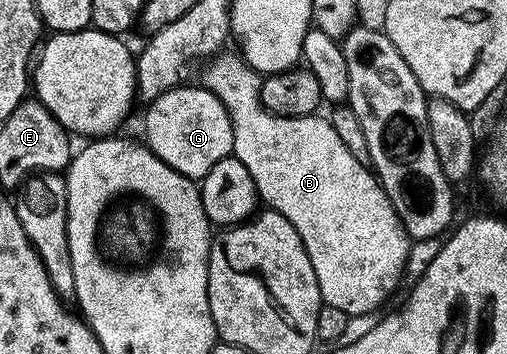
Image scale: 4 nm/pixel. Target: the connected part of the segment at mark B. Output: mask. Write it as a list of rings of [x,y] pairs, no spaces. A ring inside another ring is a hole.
[[[221,52],[203,66],[202,85],[221,100],[229,113],[233,124],[232,152],[242,167],[250,171],[257,198],[278,215],[286,215],[294,231],[298,231],[298,239],[302,239],[302,247],[306,247],[306,255],[310,255],[310,267],[314,267],[314,279],[318,279],[323,304],[346,311],[348,318],[376,313],[379,305],[399,287],[400,280],[405,280],[404,268],[410,248],[408,233],[380,180],[368,165],[358,163],[358,159],[350,155],[327,116],[283,117],[270,112],[260,98],[261,74],[251,69],[243,57],[228,52]]]

